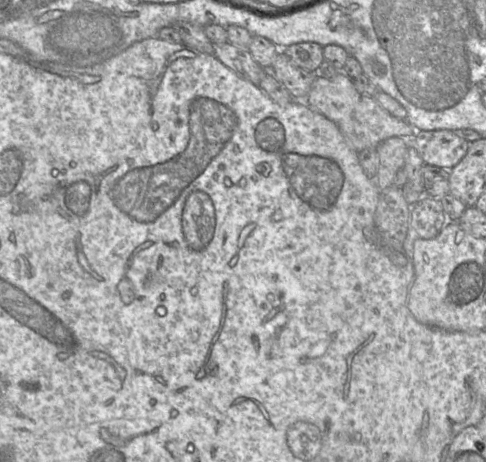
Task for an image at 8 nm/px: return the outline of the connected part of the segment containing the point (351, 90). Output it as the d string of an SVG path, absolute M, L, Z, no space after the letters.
M338 71L332 78L317 76L304 102L311 109L333 121L358 153L364 149L377 148L379 144L390 137L413 138L416 132L407 120L390 114L374 97L358 92L353 80L343 71Z

